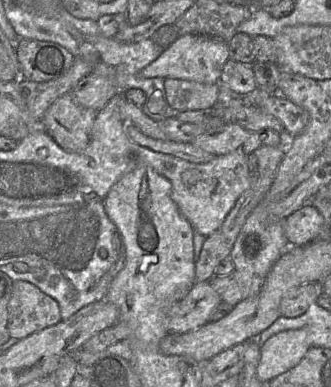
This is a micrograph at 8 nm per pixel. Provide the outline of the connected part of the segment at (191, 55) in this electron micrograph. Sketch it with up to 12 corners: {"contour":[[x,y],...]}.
{"contour":[[185,34],[141,71],[144,78],[219,84],[221,38]]}

